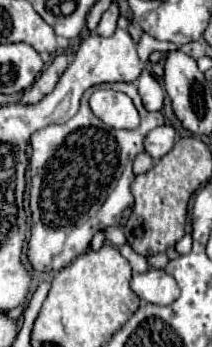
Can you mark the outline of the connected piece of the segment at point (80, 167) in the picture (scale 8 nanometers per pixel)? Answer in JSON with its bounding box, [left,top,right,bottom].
[28,83,164,273]

